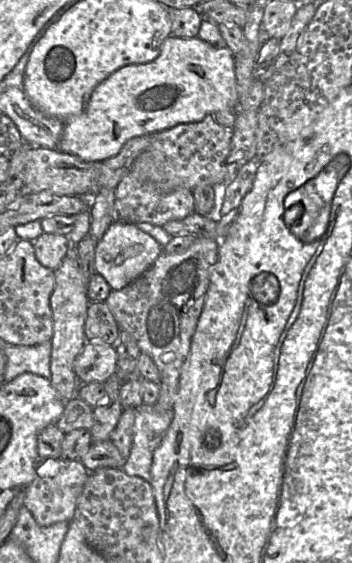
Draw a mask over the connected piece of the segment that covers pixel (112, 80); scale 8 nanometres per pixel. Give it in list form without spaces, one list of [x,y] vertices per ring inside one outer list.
[[[170,35],[162,43],[159,55],[152,61],[141,64],[129,64],[118,68],[103,81],[101,81],[93,90],[85,110],[76,116],[63,120],[63,133],[58,143],[57,149],[63,153],[74,155],[86,162],[102,162],[119,153],[122,146],[131,138],[158,131],[169,129],[177,124],[198,122],[206,115],[221,110],[235,110],[238,105],[238,94],[236,90],[236,78],[234,69],[234,55],[226,47],[214,47],[209,43],[199,39],[197,36],[192,38],[180,38]]]

